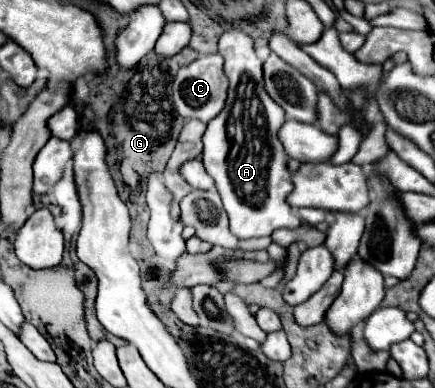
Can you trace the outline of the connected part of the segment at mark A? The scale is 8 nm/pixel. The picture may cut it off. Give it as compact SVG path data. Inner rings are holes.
M231 29L221 35L219 53L225 59L225 73L231 85L223 111L213 121L209 121L207 131L203 135L203 165L213 177L217 191L223 199L225 211L231 221L231 233L237 239L245 241L253 237L269 237L275 229L281 227L295 229L301 225L301 219L293 215L293 209L285 201L285 197L291 193L291 175L287 171L287 155L277 139L277 131L283 125L285 115L283 109L263 89L263 61L255 55L253 39L241 29Z

